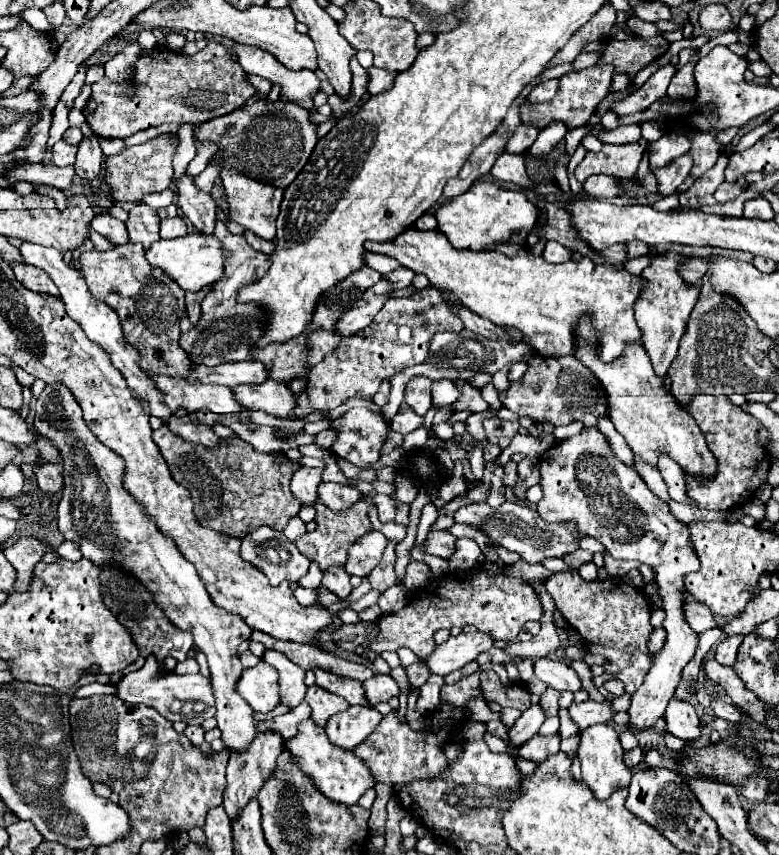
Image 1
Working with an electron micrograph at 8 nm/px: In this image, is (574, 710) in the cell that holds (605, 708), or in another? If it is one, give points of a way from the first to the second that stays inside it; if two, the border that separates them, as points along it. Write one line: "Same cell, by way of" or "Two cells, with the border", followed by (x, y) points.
Same cell, by way of (584, 708)

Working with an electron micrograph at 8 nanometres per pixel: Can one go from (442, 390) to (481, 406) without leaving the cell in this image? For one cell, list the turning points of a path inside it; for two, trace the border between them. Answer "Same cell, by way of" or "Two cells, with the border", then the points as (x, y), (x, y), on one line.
Two cells, with the border (451, 405), (454, 402), (457, 402), (458, 398), (460, 397), (460, 392), (457, 389), (456, 385), (454, 385), (454, 380)

